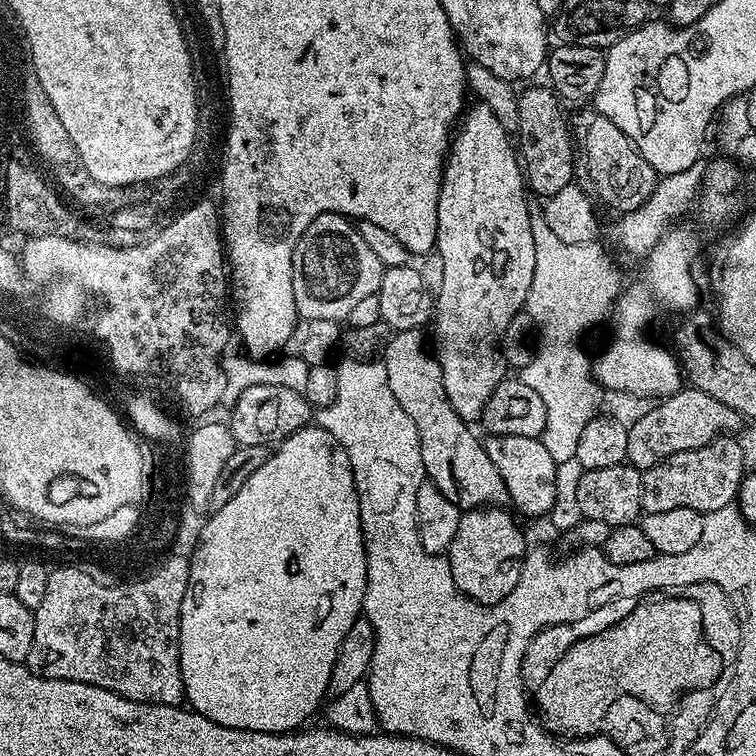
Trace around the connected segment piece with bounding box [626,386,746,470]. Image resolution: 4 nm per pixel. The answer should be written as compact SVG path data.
M691 386L681 387L679 392L672 396L663 397L659 402L653 403L649 412L644 412L636 421L628 424L628 437L626 438L627 463L635 468L653 468L658 462L678 454L682 450L694 450L698 446L706 446L715 436L739 433L739 428L746 424L744 417L739 416L730 406L725 406L723 402L718 402L718 398L710 398L702 390Z

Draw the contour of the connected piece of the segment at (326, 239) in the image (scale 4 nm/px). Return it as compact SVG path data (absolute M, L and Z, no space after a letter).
M327 212L310 226L298 238L296 248L292 251L292 273L294 274L294 302L297 313L305 321L312 319L330 319L337 322L347 321L350 309L361 298L370 298L380 291L380 279L384 273L383 268L370 246L362 242L362 234L359 227L354 226L353 221L347 216L339 216L337 212Z

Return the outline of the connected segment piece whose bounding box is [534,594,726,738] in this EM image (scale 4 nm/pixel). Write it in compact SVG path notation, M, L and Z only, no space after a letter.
M680 594L641 599L618 623L595 631L581 635L534 692L540 723L557 738L592 734L600 708L616 692L636 692L656 708L674 709L680 697L699 688L711 689L724 672L725 657L712 650L703 637L698 604Z

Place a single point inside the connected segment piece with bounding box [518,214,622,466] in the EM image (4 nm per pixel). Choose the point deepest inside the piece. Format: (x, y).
(575, 285)

